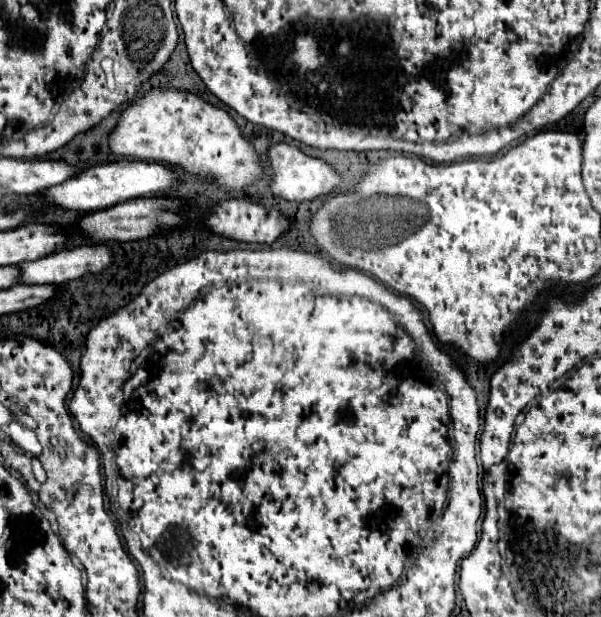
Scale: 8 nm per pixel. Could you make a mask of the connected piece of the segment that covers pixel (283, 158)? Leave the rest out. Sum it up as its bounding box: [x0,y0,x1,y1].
[267,144,341,202]

